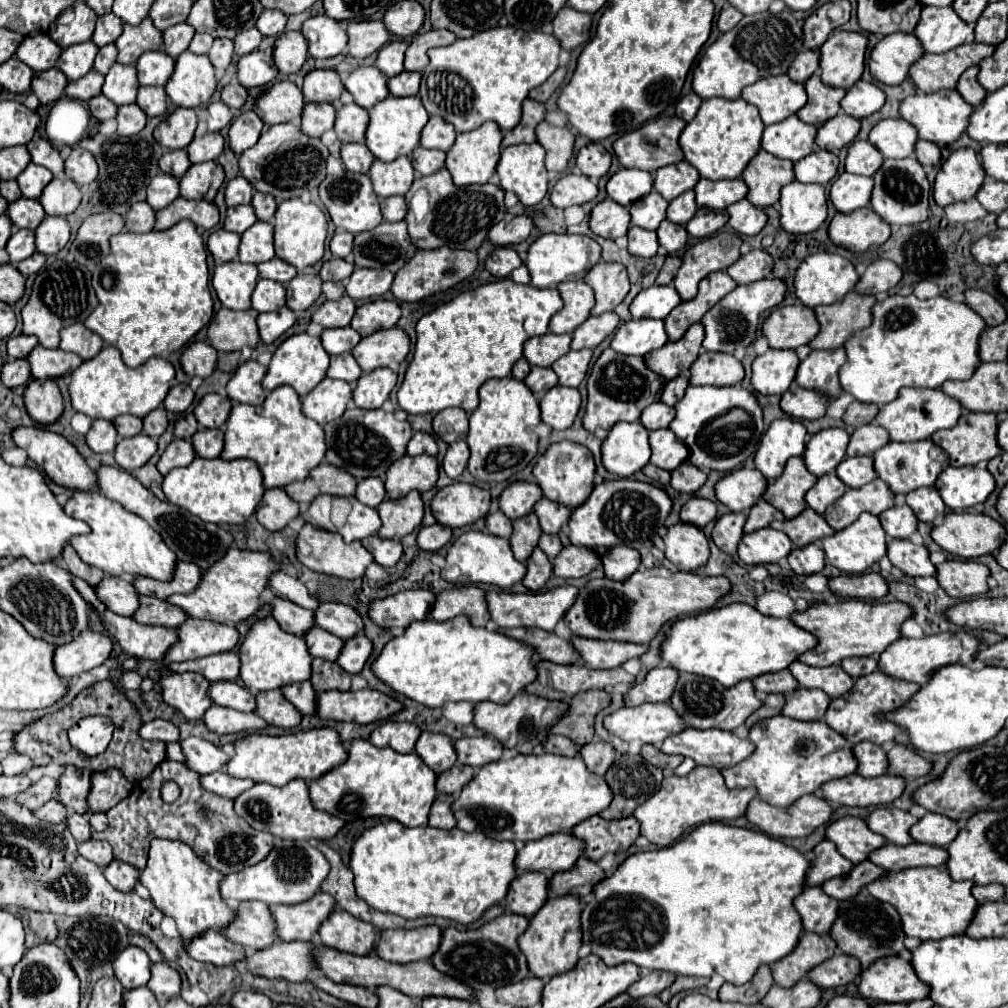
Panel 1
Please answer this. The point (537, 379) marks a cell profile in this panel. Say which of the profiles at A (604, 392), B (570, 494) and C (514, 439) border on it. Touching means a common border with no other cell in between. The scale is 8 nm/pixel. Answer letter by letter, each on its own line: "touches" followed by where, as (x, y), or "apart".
A: apart
B: apart
C: touches (530, 390)

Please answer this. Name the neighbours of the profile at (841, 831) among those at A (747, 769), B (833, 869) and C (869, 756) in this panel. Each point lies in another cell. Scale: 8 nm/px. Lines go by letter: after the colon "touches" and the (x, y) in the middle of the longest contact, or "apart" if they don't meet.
A: apart
B: touches (840, 851)
C: apart

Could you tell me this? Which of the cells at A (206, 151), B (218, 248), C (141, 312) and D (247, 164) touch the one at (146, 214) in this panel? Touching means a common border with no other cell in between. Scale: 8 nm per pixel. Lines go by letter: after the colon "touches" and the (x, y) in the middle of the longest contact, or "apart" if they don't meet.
A: apart
B: apart
C: touches (138, 232)
D: apart

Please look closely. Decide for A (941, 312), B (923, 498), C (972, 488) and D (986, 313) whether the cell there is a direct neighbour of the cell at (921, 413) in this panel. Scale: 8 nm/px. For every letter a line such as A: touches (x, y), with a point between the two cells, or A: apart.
A: touches (909, 386)
B: apart
C: apart
D: apart

